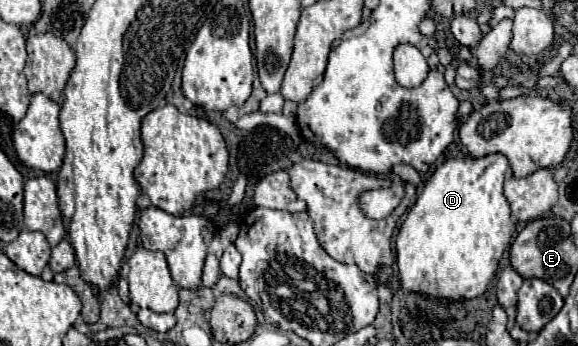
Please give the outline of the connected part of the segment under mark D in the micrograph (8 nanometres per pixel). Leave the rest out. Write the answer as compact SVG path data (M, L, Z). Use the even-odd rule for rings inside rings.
M462 154L436 168L396 236L404 290L448 300L484 294L514 236L510 204L502 188L506 172L510 174L510 162L502 154L484 158Z

